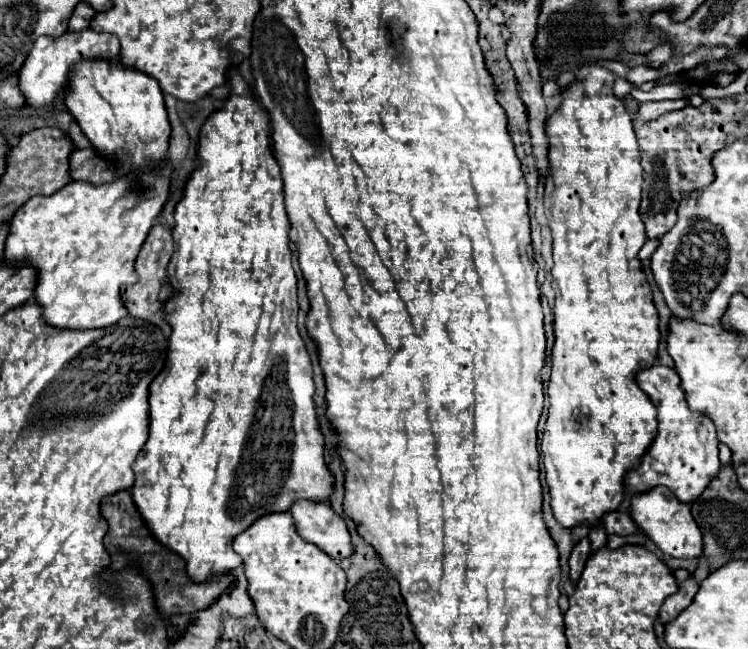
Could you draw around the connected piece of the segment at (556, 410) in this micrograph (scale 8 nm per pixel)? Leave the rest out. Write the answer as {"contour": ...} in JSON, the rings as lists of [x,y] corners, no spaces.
{"contour":[[[601,65],[581,67],[577,71],[577,79],[563,89],[559,109],[545,123],[545,135],[547,135],[547,141],[549,141],[549,149],[547,149],[549,175],[545,177],[543,203],[545,203],[545,215],[547,215],[547,221],[549,221],[549,229],[551,229],[551,235],[553,235],[553,261],[555,261],[555,265],[551,269],[551,277],[553,277],[551,285],[555,289],[555,305],[553,305],[555,343],[553,343],[553,349],[551,349],[551,365],[553,367],[551,367],[549,387],[547,387],[549,415],[547,415],[547,423],[545,423],[545,431],[543,431],[543,439],[541,439],[541,451],[543,451],[543,465],[545,465],[545,471],[547,471],[551,509],[555,513],[557,521],[563,527],[575,527],[579,523],[595,525],[595,523],[601,521],[601,517],[607,511],[615,511],[619,507],[619,503],[623,501],[623,475],[625,475],[625,471],[639,465],[641,455],[647,451],[647,447],[651,445],[651,439],[657,433],[657,409],[651,403],[651,399],[635,383],[635,373],[639,369],[645,369],[645,367],[653,365],[653,361],[657,357],[657,345],[659,345],[657,309],[653,305],[651,289],[649,289],[649,283],[645,279],[645,273],[641,271],[639,259],[637,259],[639,249],[647,241],[645,225],[639,217],[639,203],[641,203],[641,189],[643,189],[643,169],[641,169],[641,157],[639,157],[639,143],[637,143],[637,137],[635,137],[635,131],[633,131],[633,125],[631,125],[631,115],[625,109],[623,101],[619,97],[615,97],[613,83],[615,83],[615,73],[609,71],[607,67],[601,67]]]}

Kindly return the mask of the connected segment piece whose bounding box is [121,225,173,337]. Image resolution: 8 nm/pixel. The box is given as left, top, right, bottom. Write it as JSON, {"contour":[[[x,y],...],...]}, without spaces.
{"contour":[[[155,225],[155,227],[149,231],[149,235],[147,235],[147,239],[145,239],[141,251],[139,251],[139,257],[137,257],[137,261],[135,261],[135,271],[137,271],[137,275],[139,275],[139,281],[137,281],[135,285],[131,285],[131,287],[129,287],[129,285],[123,287],[123,293],[121,293],[123,303],[125,303],[127,311],[129,311],[129,315],[131,315],[131,317],[139,317],[139,319],[143,319],[143,321],[151,321],[151,325],[159,325],[159,329],[163,329],[163,335],[165,335],[165,337],[171,335],[171,329],[169,329],[169,325],[163,321],[163,313],[161,313],[161,309],[163,309],[161,289],[163,289],[163,295],[169,295],[165,271],[167,271],[167,263],[169,263],[169,259],[171,259],[171,253],[173,253],[173,239],[171,239],[169,227]]]}

